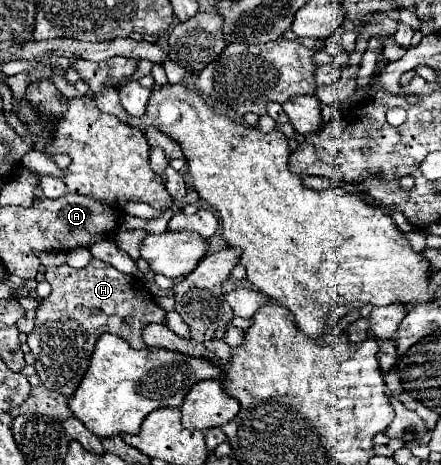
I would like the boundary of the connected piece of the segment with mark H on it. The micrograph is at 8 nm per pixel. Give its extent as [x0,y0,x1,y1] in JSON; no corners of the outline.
[27,258,165,396]

